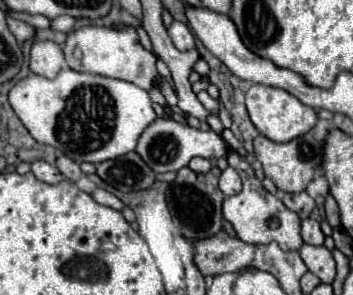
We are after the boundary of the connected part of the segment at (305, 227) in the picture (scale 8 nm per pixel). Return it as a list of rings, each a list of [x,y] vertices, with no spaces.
[[[316,219],[302,221],[302,239],[304,243],[310,243],[310,245],[324,245],[324,233]]]

